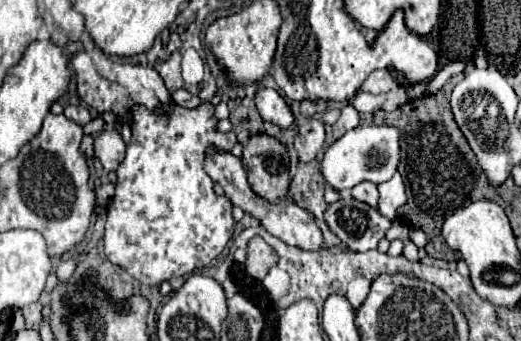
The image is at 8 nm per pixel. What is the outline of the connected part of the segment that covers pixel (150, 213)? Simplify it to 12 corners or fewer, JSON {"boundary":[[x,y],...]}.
{"boundary":[[213,104],[131,108],[105,254],[141,284],[233,236],[203,170]]}

